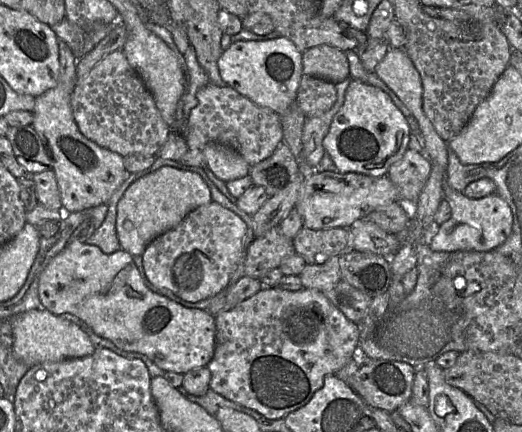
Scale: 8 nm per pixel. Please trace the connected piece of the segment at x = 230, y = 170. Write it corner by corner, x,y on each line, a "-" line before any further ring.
209,142
201,150
210,171
224,182
242,178
249,174
249,164
234,149

